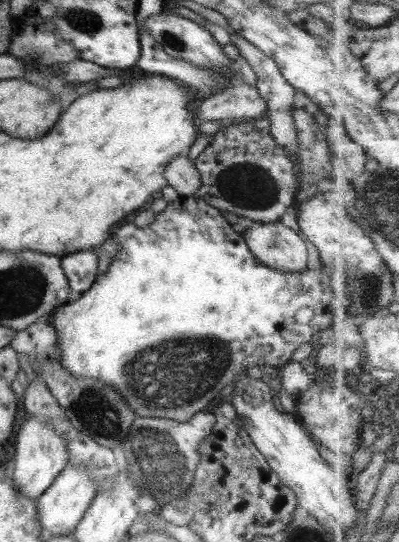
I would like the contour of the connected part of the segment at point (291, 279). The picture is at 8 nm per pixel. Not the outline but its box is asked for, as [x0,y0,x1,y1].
[53,196,351,422]

